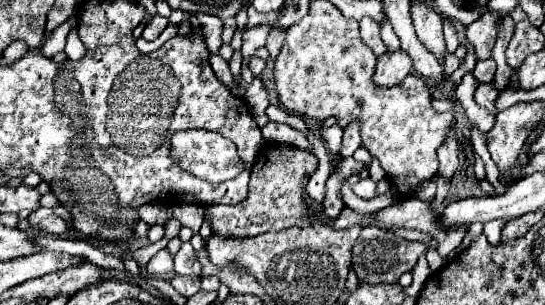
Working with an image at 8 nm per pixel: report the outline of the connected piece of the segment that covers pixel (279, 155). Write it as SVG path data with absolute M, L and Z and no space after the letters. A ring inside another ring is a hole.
M265 143L251 169L249 197L239 205L211 205L205 209L205 218L211 219L215 233L225 237L255 237L267 231L283 231L293 225L303 225L305 215L313 213L325 221L325 213L311 211L303 201L303 179L317 169L317 157L309 151L285 143Z

